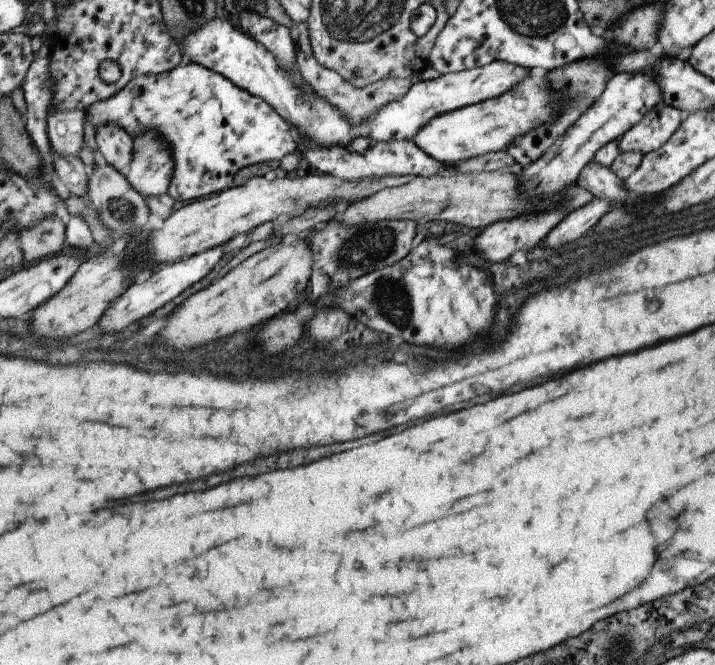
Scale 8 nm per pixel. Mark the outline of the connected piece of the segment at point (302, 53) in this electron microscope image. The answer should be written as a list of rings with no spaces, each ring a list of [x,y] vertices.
[[[292,22],[289,33],[296,49],[297,67],[304,80],[310,84],[316,95],[326,99],[334,108],[337,108],[349,120],[351,125],[362,124],[363,121],[374,117],[380,107],[383,107],[390,101],[402,98],[412,85],[420,82],[420,78],[417,75],[405,79],[395,79],[390,76],[387,79],[370,83],[368,86],[363,86],[362,88],[352,86],[352,84],[344,80],[335,70],[323,67],[316,60],[311,50],[309,30],[306,22]]]

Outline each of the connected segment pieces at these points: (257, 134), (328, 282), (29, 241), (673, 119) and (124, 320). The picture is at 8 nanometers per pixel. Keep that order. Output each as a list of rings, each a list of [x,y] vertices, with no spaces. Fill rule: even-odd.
[[[190,60],[184,62],[182,65],[175,66],[172,70],[168,72],[163,72],[160,75],[140,75],[136,78],[130,80],[124,88],[121,88],[115,95],[110,96],[109,99],[104,99],[103,101],[95,102],[91,104],[86,109],[86,120],[93,124],[95,127],[101,127],[103,124],[106,125],[118,125],[123,128],[133,139],[137,137],[140,133],[144,131],[154,131],[156,132],[164,141],[169,145],[169,150],[171,152],[171,157],[174,161],[172,180],[169,191],[167,192],[178,205],[184,202],[192,202],[192,200],[203,199],[204,196],[217,195],[222,191],[234,186],[233,178],[236,176],[238,171],[247,166],[258,164],[258,163],[269,163],[270,161],[280,159],[286,154],[298,153],[297,142],[294,138],[294,130],[292,126],[288,124],[282,116],[278,114],[267,102],[260,97],[251,95],[247,90],[237,87],[231,80],[228,80],[225,76],[220,73],[214,72],[201,64],[192,62]],[[134,88],[140,90],[140,94],[134,92]]]
[[[334,219],[312,229],[305,241],[312,253],[310,294],[318,298],[328,291],[345,287],[351,280],[402,260],[414,247],[418,222],[400,219],[371,224],[345,225]]]
[[[54,214],[36,226],[18,232],[17,246],[26,262],[38,262],[60,254],[66,245],[65,226]]]
[[[665,104],[656,105],[618,139],[621,152],[637,152],[644,156],[658,150],[668,142],[686,115],[680,109]]]
[[[212,248],[204,254],[198,254],[190,260],[179,260],[175,263],[168,263],[160,267],[156,272],[150,275],[144,282],[134,283],[130,285],[121,295],[114,299],[110,306],[103,312],[101,319],[96,326],[100,326],[102,332],[122,332],[126,330],[132,322],[138,322],[142,316],[148,316],[150,312],[158,310],[160,306],[164,306],[166,302],[170,302],[172,298],[176,298],[178,294],[182,294],[186,288],[190,288],[192,284],[196,284],[198,280],[202,280],[218,262],[218,258],[224,254],[223,248]]]

